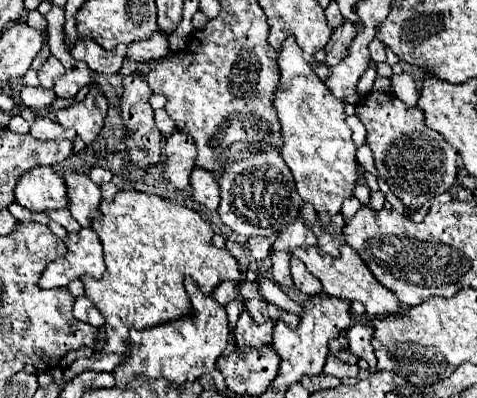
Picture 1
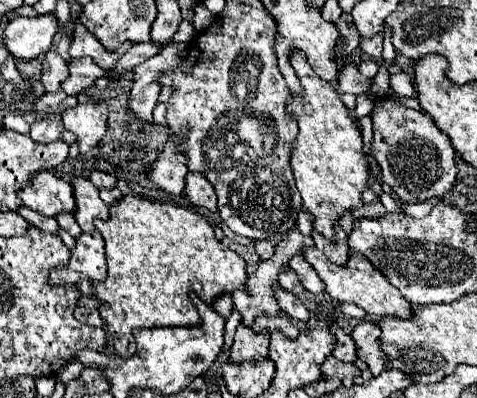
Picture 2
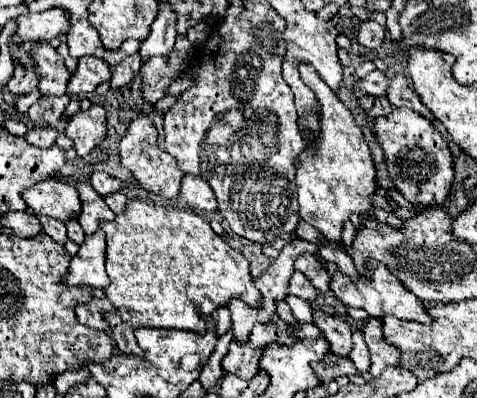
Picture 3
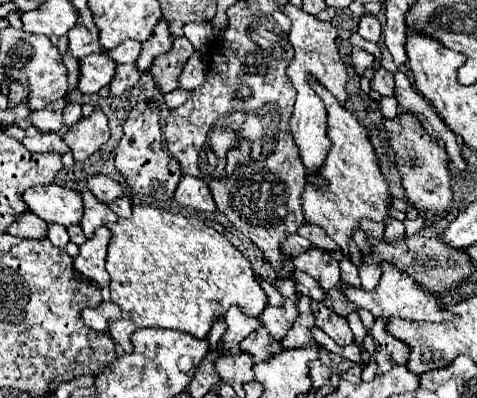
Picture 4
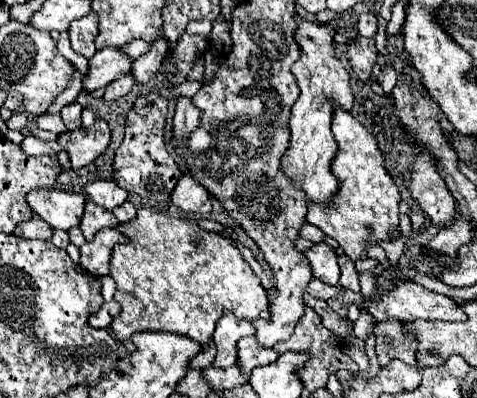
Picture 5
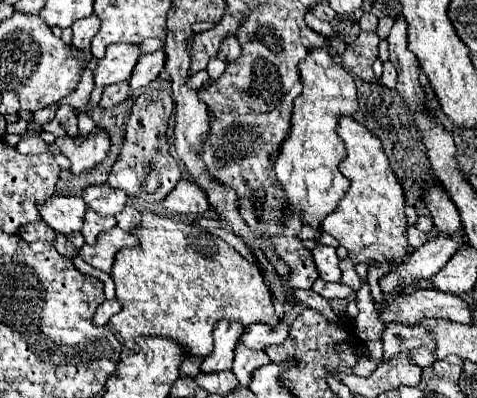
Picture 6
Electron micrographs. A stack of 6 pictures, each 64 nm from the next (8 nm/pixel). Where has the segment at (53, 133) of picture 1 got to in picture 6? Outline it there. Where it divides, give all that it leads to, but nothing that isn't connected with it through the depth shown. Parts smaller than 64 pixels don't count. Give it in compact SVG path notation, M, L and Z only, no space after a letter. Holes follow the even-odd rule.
M38 134L22 136L22 140L18 142L16 148L22 154L44 154L44 152L48 152L48 144Z

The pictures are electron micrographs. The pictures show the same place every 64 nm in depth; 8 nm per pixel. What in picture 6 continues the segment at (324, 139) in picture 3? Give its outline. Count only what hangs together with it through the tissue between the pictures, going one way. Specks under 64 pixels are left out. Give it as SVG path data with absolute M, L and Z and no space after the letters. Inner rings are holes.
M342 116L336 132L346 144L346 158L340 162L340 172L350 180L350 186L338 208L320 222L320 230L332 234L348 250L352 262L394 262L408 252L402 186L388 164L380 140L372 136L366 126L358 124L352 116Z

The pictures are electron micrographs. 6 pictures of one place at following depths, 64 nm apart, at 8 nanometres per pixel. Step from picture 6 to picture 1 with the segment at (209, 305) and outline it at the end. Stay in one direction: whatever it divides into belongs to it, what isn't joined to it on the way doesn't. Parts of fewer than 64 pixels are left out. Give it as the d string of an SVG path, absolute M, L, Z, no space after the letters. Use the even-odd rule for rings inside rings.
M120 190L114 200L102 200L100 202L100 216L98 218L92 218L92 230L98 234L100 242L102 242L102 250L104 250L104 262L106 262L106 272L100 280L84 274L80 276L82 284L84 284L84 296L90 298L94 302L94 306L102 312L106 324L104 324L104 336L106 336L106 344L104 344L104 350L106 352L116 352L116 354L126 354L128 352L128 332L134 328L134 330L146 330L146 328L152 328L156 324L164 324L168 320L174 320L174 318L180 318L180 316L186 316L190 312L190 300L186 296L186 290L184 290L184 276L192 274L192 278L198 282L200 290L204 294L212 294L212 290L224 282L224 280L236 280L236 282L242 282L244 280L244 274L240 270L240 264L236 262L236 258L232 258L226 250L220 250L212 244L212 228L202 220L202 216L190 208L184 208L184 206L178 206L162 196L156 196L156 194L146 194L146 192L136 192L136 190Z

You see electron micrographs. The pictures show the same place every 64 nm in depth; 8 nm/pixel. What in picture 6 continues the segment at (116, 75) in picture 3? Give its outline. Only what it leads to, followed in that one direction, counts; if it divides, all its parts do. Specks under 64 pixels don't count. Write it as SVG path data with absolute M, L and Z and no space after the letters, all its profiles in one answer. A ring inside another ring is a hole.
M128 82L110 84L108 88L104 88L104 94L102 94L100 106L102 106L102 108L110 108L110 106L116 106L116 104L124 102L128 96L130 96L130 88L128 88Z

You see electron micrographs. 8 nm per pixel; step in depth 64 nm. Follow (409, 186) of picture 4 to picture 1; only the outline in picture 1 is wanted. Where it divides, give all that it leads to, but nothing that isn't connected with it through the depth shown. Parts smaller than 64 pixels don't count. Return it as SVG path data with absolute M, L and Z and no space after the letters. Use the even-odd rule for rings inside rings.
M370 92L358 106L356 114L366 128L366 144L374 154L380 176L402 200L406 210L416 210L438 192L448 192L458 172L458 152L424 124L420 108L408 108L390 92Z

